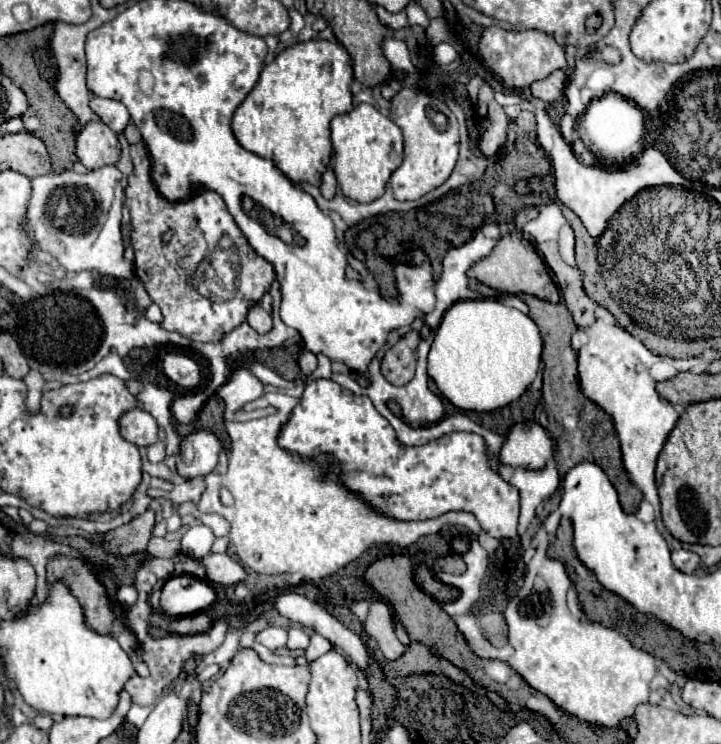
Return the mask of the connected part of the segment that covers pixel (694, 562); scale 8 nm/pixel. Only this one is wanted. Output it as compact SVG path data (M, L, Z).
M678 550L678 552L672 552L672 564L682 570L682 572L694 572L698 566L700 566L700 556L690 552L690 550Z

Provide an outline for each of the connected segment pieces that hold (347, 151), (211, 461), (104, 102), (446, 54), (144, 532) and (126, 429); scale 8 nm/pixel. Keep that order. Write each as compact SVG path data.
M358 104L354 110L334 116L330 123L332 168L342 194L354 202L372 202L386 192L392 172L402 162L402 132L370 104Z
M196 430L182 438L182 452L176 462L178 472L186 478L204 476L214 470L220 452L220 440L210 430Z
M92 96L90 98L90 108L116 134L120 134L126 128L128 120L130 120L130 114L128 114L126 106L122 102L118 102L118 100L108 100L108 98L100 98L100 96Z
M442 42L442 44L438 44L438 46L434 48L434 56L436 56L436 62L438 62L438 64L450 64L450 62L458 56L458 52L456 52L450 44Z
M146 510L144 514L136 516L132 522L106 532L102 538L104 550L114 556L130 556L130 554L146 552L154 528L154 516L156 516L154 510Z
M134 408L120 418L120 432L134 446L152 446L158 442L158 424L142 408Z

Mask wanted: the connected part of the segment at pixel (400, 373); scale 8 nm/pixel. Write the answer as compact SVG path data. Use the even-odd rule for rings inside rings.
M410 330L406 332L398 344L394 344L382 358L382 374L384 378L394 386L404 386L412 380L418 360L418 344L420 344L420 332Z

